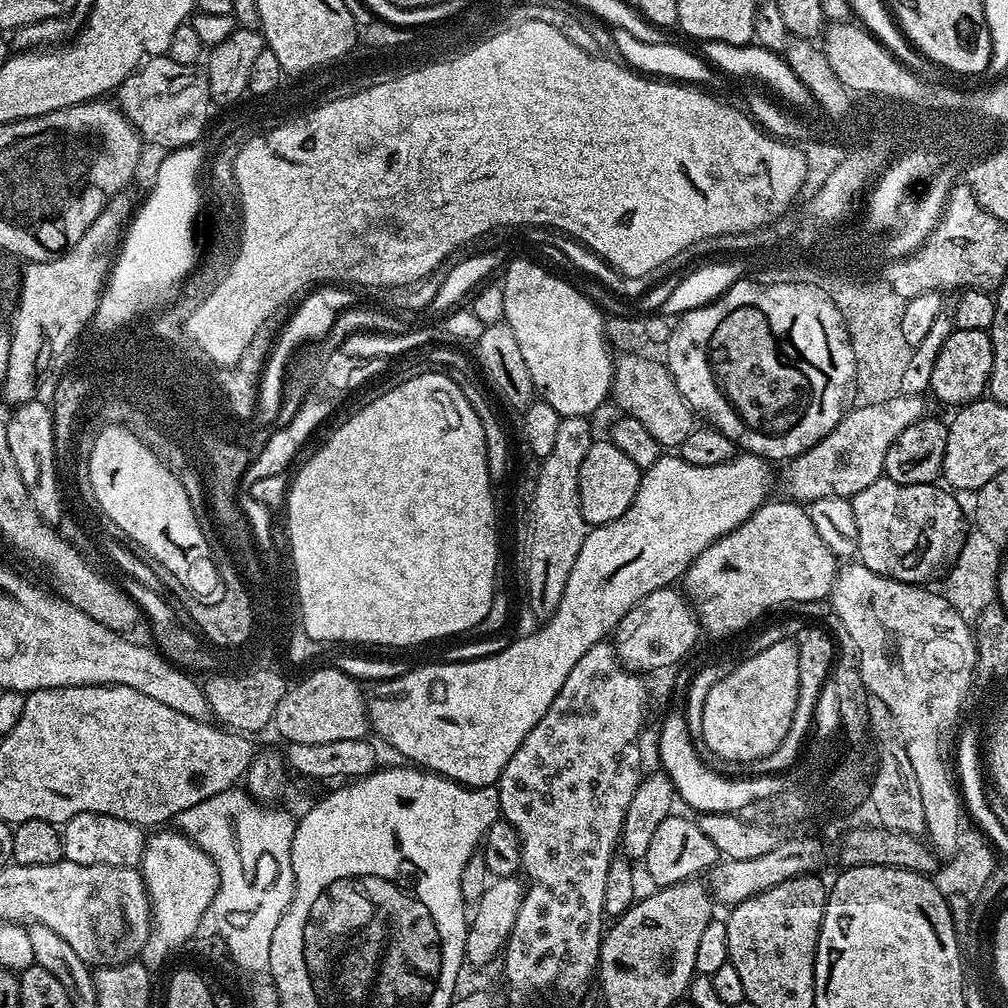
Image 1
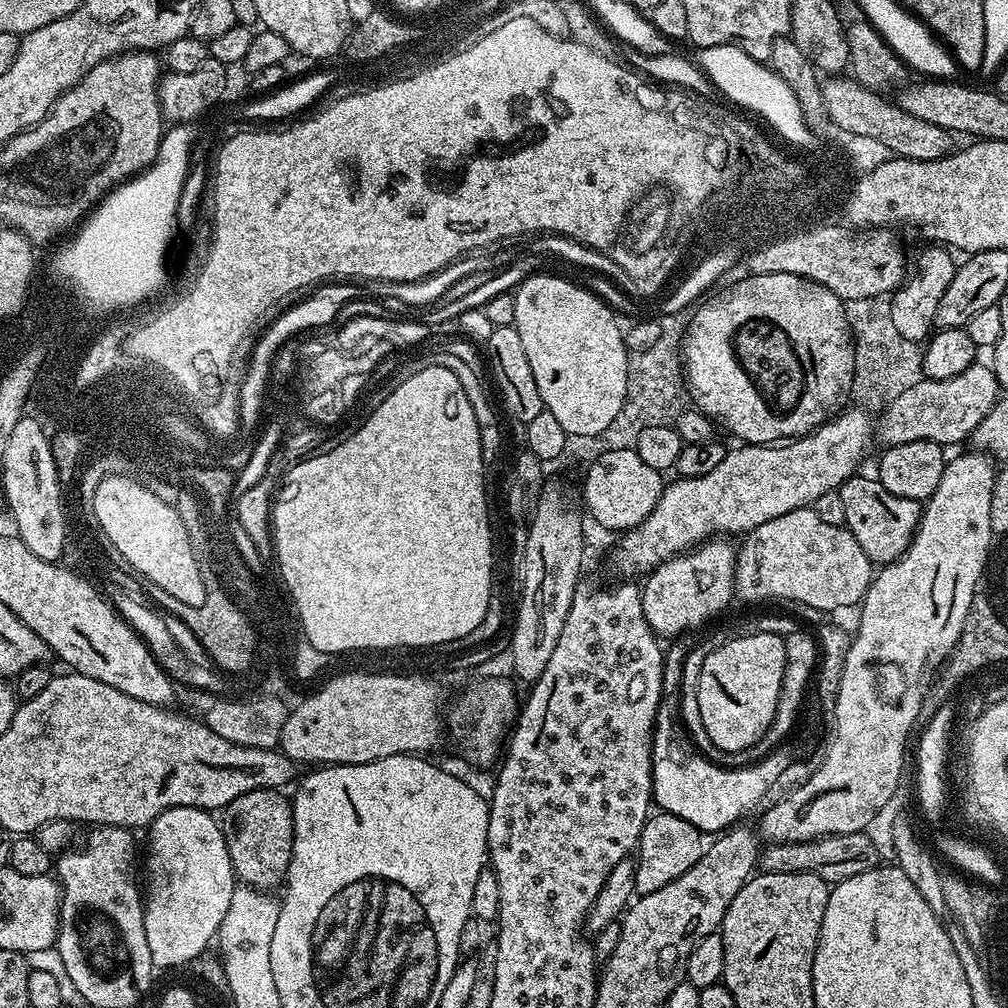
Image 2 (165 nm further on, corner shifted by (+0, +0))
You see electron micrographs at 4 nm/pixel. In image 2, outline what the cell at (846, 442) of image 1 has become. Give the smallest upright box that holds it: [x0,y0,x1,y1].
[876,362,1002,447]

